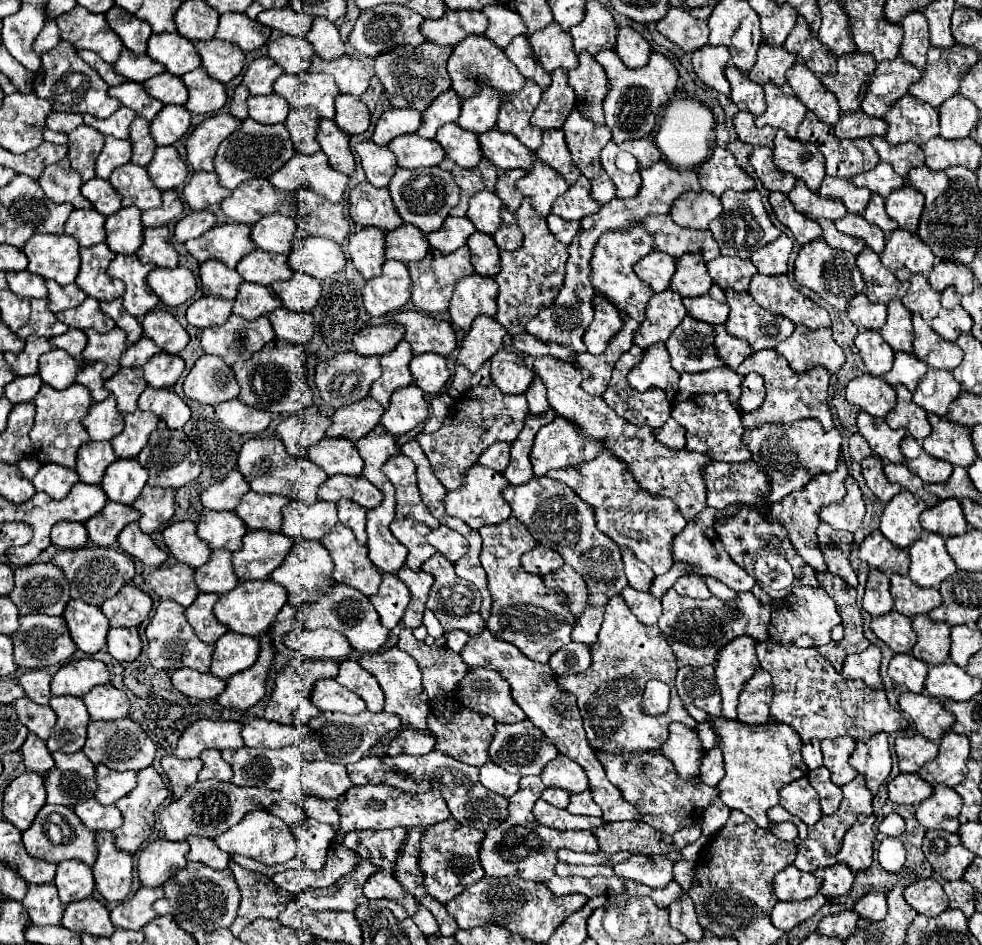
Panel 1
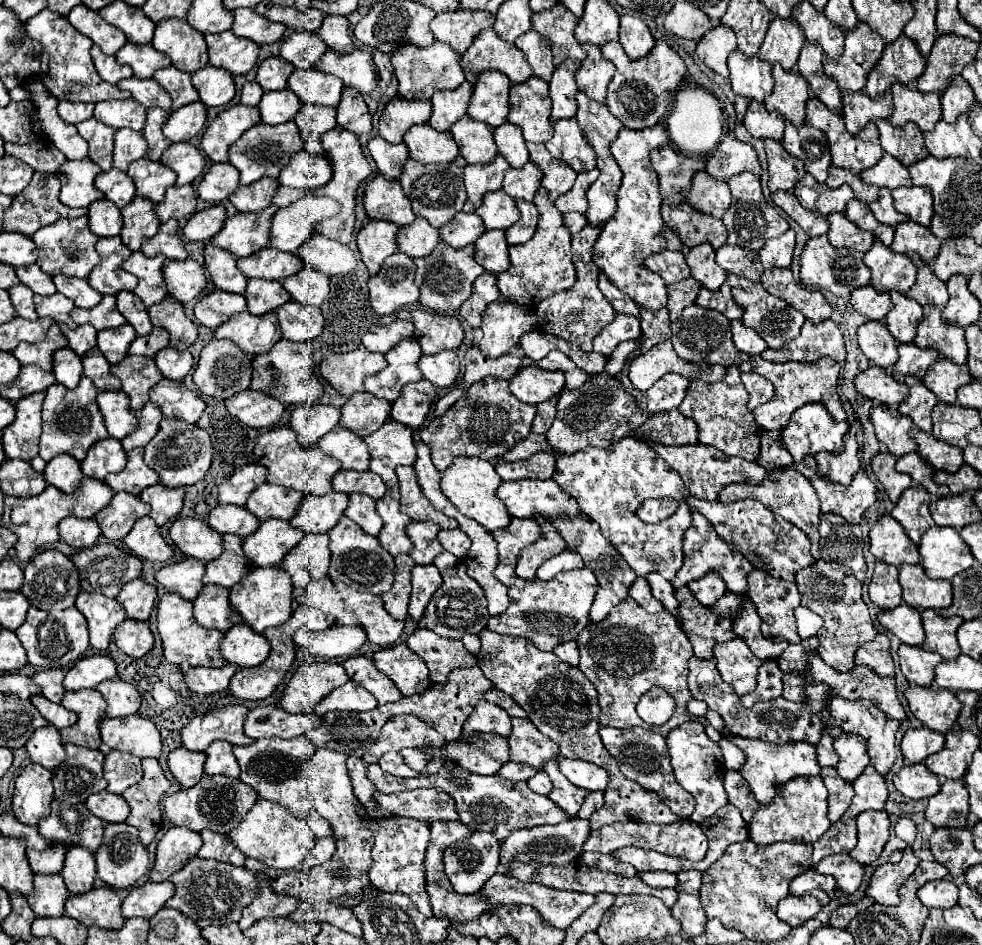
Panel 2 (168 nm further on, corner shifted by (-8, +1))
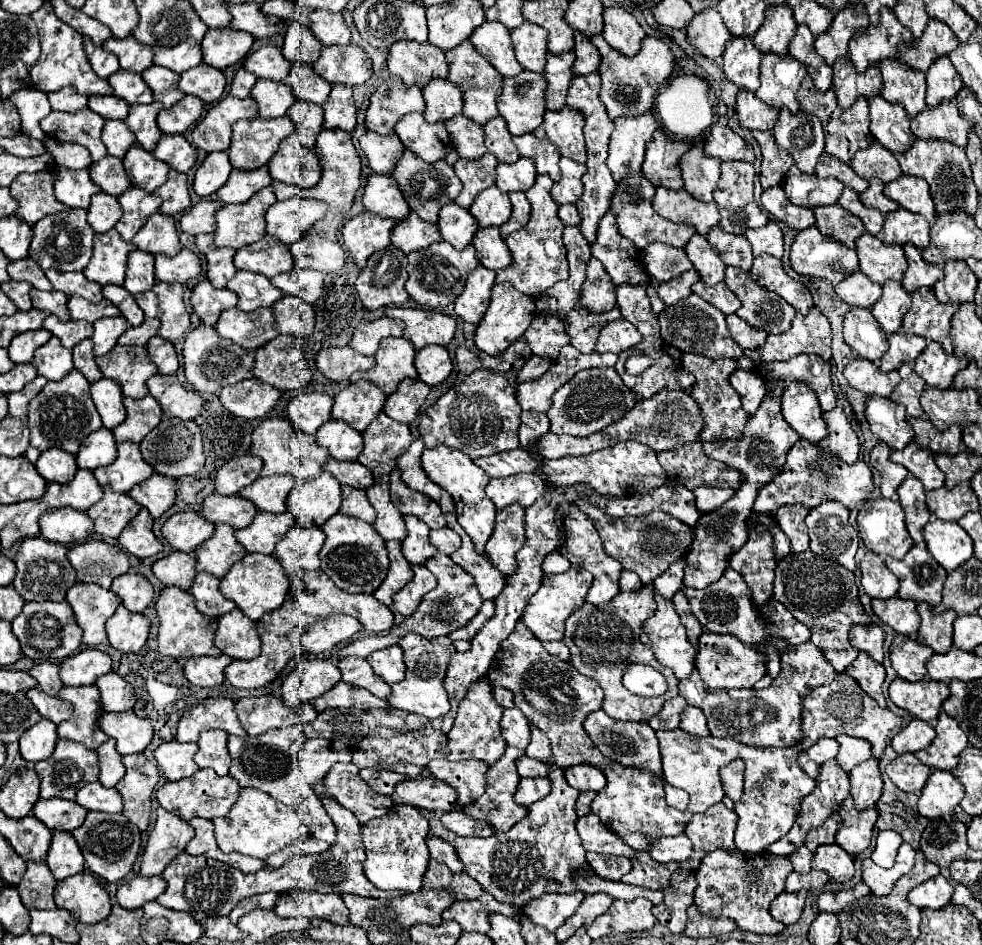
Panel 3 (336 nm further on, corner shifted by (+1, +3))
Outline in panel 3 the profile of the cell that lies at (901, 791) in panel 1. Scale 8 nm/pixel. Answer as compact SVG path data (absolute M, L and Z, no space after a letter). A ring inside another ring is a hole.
M902 754L886 766L886 774L902 792L918 794L930 776L930 768L914 754Z

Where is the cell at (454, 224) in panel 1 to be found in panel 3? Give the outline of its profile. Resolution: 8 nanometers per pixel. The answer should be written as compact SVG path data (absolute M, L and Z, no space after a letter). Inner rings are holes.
M450 202L440 210L438 230L442 234L442 240L450 242L456 250L462 250L472 242L478 230L478 222L468 210Z

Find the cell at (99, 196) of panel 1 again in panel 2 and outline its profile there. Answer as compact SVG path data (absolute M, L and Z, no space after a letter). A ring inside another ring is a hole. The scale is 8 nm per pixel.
M117 168L101 172L95 178L95 186L107 196L107 200L115 202L119 208L131 204L133 198L135 198L135 184L133 184L133 180L125 172L121 172Z

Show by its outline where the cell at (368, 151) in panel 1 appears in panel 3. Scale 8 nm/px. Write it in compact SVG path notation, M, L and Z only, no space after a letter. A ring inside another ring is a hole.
M366 132L360 138L360 146L368 156L370 168L378 174L390 174L404 152L404 146L396 134L380 136L374 132Z

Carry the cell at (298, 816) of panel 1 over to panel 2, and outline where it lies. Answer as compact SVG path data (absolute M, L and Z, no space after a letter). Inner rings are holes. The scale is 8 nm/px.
M297 736L297 738L287 738L287 740L285 738L263 738L263 740L255 740L249 746L233 746L233 754L241 766L239 778L245 784L249 784L261 798L269 798L269 800L273 798L273 802L281 802L285 808L289 808L293 816L307 820L313 826L317 838L327 838L327 836L333 836L333 828L315 810L311 794L307 792L307 782L301 774L303 764L311 758L313 752L315 752L315 746L311 744L307 736Z

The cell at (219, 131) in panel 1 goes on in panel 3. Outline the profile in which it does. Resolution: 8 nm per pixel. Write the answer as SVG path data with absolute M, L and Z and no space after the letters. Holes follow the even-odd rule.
M226 96L216 106L212 106L202 122L192 130L192 142L206 152L228 150L232 124L238 120L252 120L256 116L256 102L252 98L240 100Z

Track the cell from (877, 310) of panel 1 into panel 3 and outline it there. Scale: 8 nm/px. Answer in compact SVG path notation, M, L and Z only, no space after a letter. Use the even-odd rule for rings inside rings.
M856 270L836 286L836 294L850 306L872 308L874 302L882 296L882 286L866 278L860 270Z

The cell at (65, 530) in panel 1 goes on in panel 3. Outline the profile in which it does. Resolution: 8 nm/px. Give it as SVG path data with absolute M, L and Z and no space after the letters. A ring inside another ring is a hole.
M60 508L42 516L40 528L42 536L50 542L78 544L88 540L92 532L92 520L86 512L78 512L74 508Z

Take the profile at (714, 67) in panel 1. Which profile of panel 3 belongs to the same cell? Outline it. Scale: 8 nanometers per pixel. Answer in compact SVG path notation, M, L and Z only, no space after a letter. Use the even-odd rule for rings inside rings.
M714 8L696 14L686 30L690 46L708 60L718 60L724 54L724 44L732 38L730 30L726 30L720 14Z

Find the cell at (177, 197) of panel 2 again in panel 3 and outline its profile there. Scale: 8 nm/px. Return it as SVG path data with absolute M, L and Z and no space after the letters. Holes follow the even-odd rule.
M170 170L168 180L158 190L154 190L154 194L162 198L160 214L176 216L176 214L186 212L190 208L190 194L188 194L186 174L180 174L176 170Z

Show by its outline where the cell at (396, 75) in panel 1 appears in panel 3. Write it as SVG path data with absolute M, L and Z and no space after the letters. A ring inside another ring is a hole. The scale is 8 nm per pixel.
M400 40L400 42L394 42L390 46L390 50L388 50L388 70L390 70L390 74L394 78L400 78L404 86L420 86L420 88L424 88L434 78L446 78L448 62L444 58L444 50L438 50L430 42L418 44L418 42Z

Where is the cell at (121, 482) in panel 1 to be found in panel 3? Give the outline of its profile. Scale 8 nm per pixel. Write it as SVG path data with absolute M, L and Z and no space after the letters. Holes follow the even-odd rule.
M134 442L118 444L118 458L110 466L94 470L100 486L110 486L118 492L128 492L134 484L148 480L152 474L152 466L142 460L140 448Z

